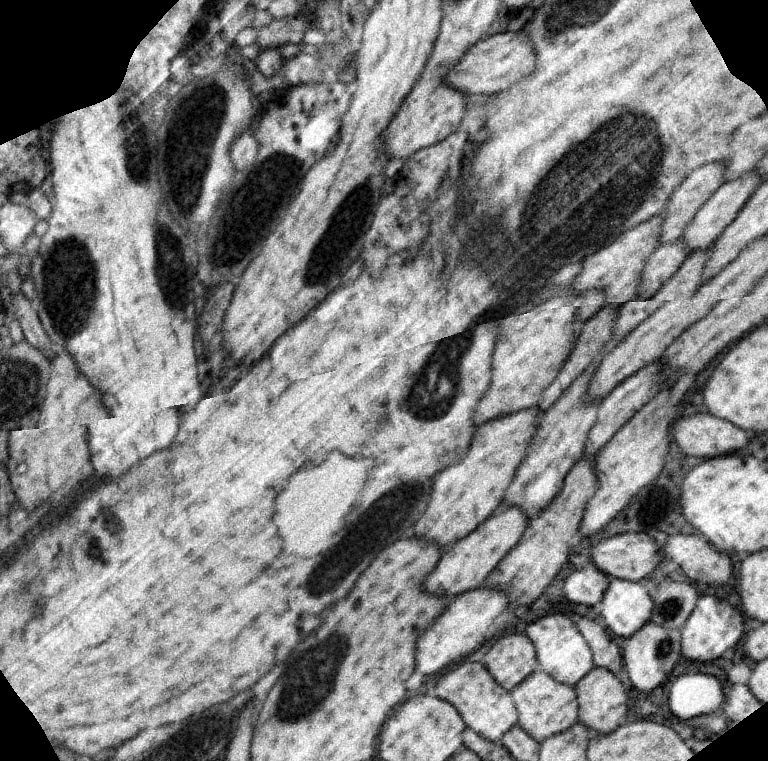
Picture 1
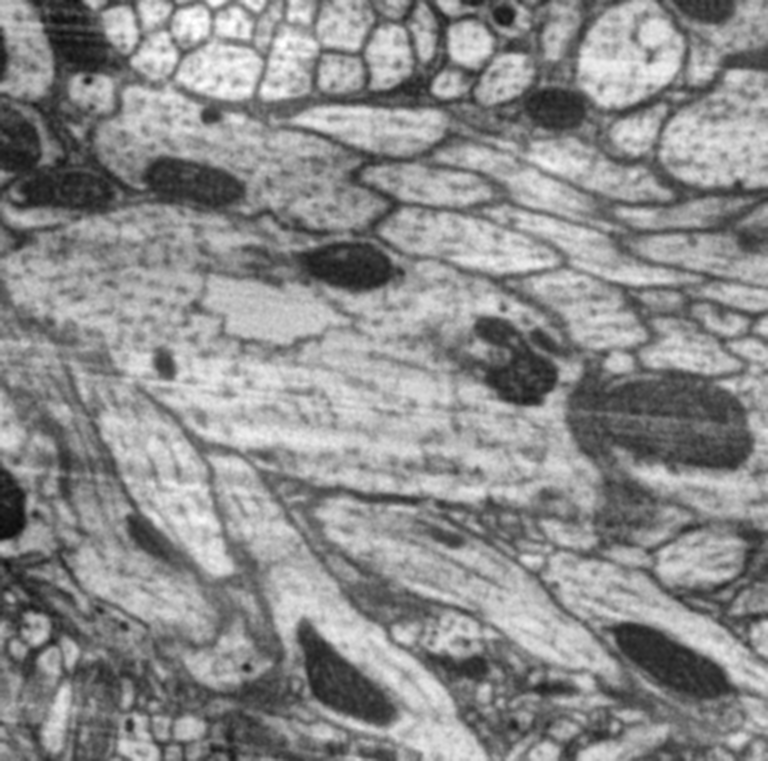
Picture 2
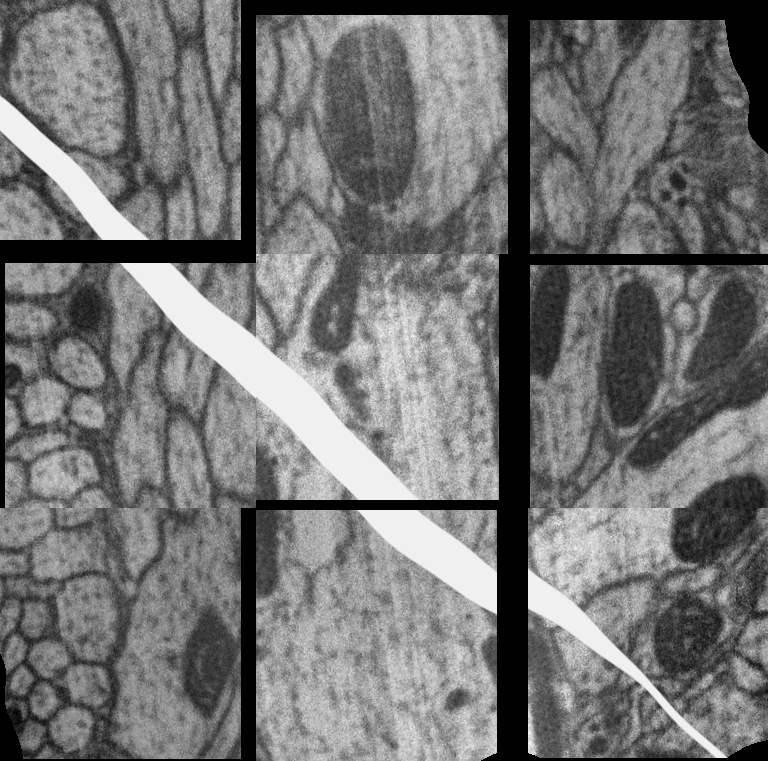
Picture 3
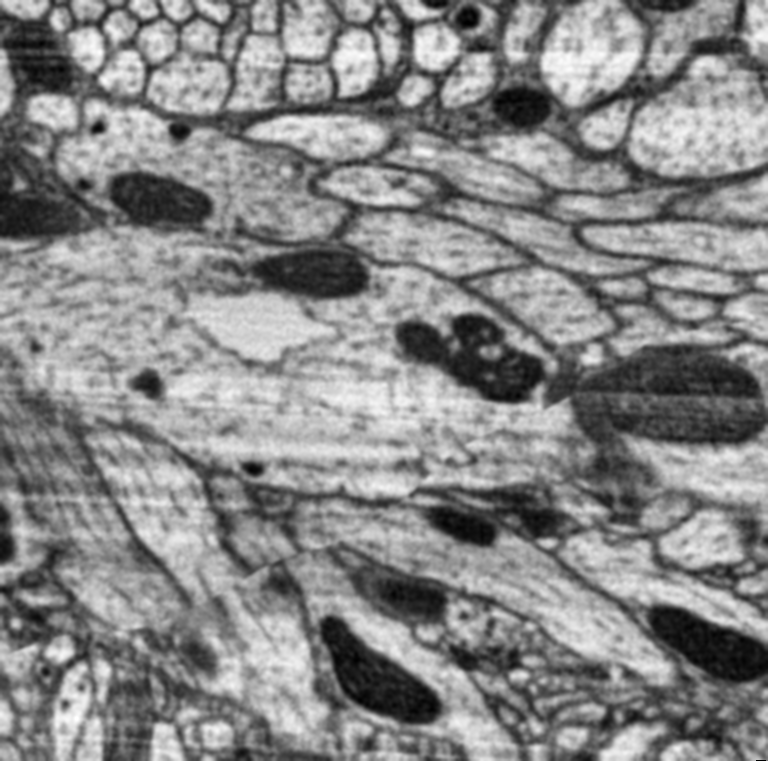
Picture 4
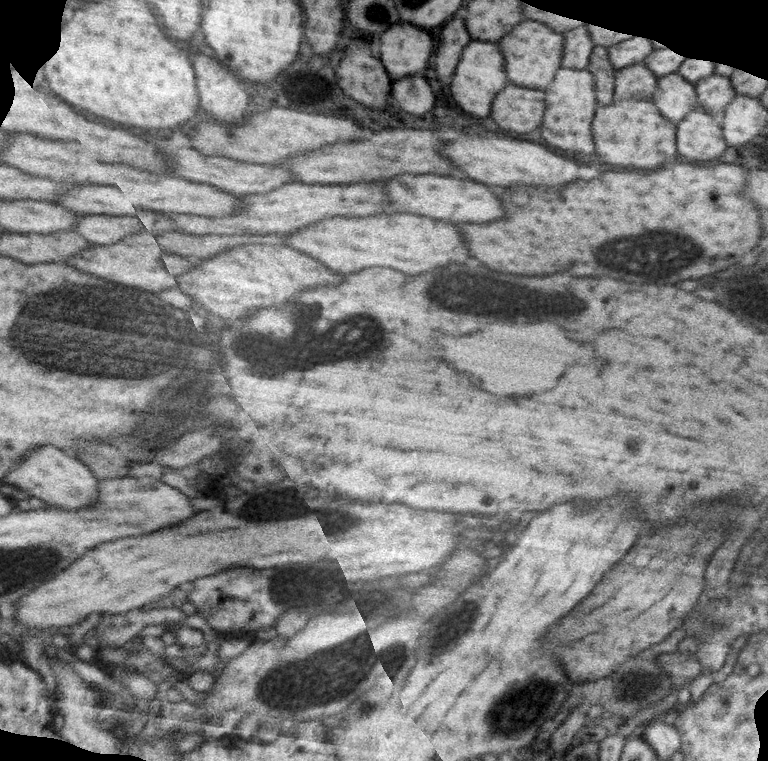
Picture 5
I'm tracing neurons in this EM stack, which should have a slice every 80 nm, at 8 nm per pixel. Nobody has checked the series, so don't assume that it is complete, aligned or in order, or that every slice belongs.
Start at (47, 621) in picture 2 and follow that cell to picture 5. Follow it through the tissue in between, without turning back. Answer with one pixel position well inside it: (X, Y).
(661, 738)

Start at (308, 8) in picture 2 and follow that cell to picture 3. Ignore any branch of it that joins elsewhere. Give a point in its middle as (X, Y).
(7, 562)

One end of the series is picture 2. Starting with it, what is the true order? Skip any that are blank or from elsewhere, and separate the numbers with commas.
2, 4, 5, 1, 3

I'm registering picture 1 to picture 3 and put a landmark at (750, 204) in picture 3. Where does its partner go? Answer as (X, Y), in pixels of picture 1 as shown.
(264, 13)

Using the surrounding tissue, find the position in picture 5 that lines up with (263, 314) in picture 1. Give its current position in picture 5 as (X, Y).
(422, 536)

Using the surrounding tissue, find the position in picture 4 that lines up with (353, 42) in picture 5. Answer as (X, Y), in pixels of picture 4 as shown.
(482, 53)

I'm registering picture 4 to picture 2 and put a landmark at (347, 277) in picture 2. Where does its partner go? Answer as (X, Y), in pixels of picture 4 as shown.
(328, 285)

